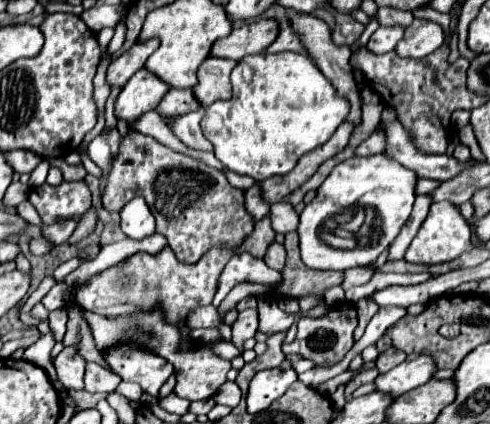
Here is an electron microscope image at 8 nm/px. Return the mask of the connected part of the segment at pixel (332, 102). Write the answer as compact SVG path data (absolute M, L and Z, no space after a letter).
M279 52L279 54L253 54L245 56L237 62L237 66L231 72L231 84L233 84L233 96L231 100L219 100L205 108L205 118L201 120L203 136L215 146L215 156L233 172L247 174L255 180L265 180L271 176L281 176L291 172L299 158L313 148L325 144L337 126L345 122L351 104L335 92L335 86L319 68L315 68L313 60L305 54L295 52Z

